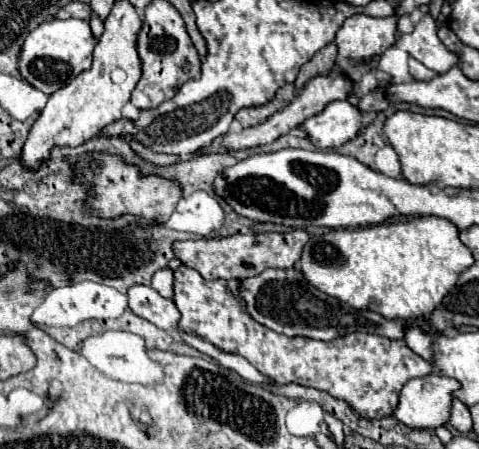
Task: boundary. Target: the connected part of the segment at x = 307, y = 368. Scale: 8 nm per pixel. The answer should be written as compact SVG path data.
M181 265L175 271L173 301L181 311L179 329L195 333L223 351L245 357L259 373L275 383L299 383L327 391L331 397L349 403L365 419L383 419L397 407L399 387L409 379L429 375L431 363L415 355L403 339L387 339L377 333L351 333L341 341L325 343L307 337L285 337L255 323L237 297L237 279L205 281L195 269Z

